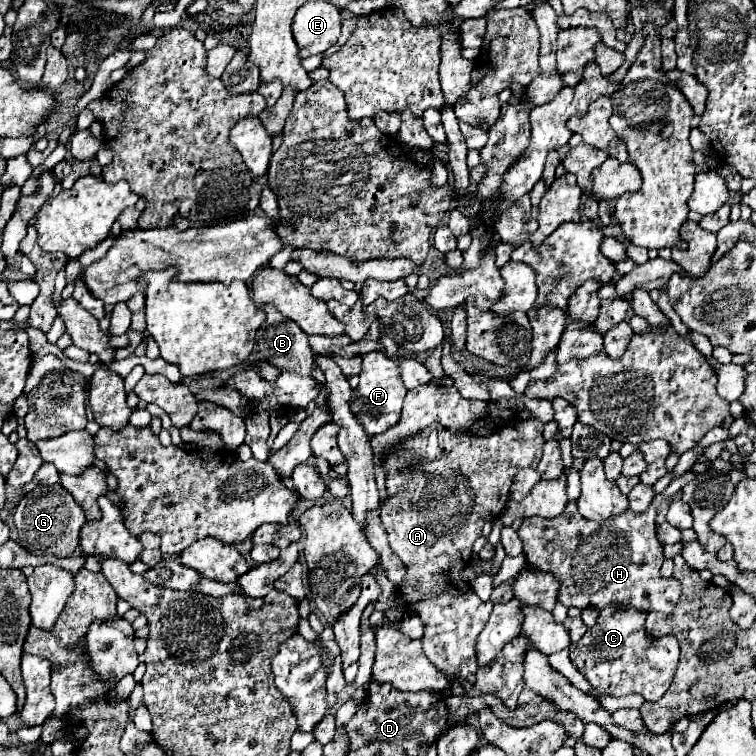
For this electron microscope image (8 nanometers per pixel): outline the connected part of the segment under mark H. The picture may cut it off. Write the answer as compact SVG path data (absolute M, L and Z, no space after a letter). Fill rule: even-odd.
M690 472L674 478L674 482L658 494L652 506L642 514L628 510L608 520L594 522L584 520L576 502L570 502L566 512L554 520L542 520L538 516L526 518L518 530L526 560L536 570L554 574L554 578L562 584L560 602L566 606L576 606L580 610L592 606L602 610L610 604L622 604L646 612L672 612L682 594L682 586L676 578L660 576L664 556L662 544L656 538L656 510L664 500L668 500L668 496L680 492L680 488L692 478L694 474ZM548 526L558 530L558 534L552 534L550 538L550 544L554 544L552 550L548 550Z

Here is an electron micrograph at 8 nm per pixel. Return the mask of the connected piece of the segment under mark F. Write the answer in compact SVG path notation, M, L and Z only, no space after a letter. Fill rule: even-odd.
M370 352L362 360L360 384L352 392L352 412L360 418L362 426L366 428L370 436L382 434L400 420L402 402L404 402L406 392L408 390L404 388L400 372L398 372L398 360L388 358L384 352Z

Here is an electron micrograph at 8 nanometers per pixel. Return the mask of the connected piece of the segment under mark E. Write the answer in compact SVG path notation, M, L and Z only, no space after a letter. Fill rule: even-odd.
M308 2L306 6L302 6L296 12L292 30L294 30L294 38L300 46L300 58L308 58L312 54L326 52L340 38L340 10L330 2Z

